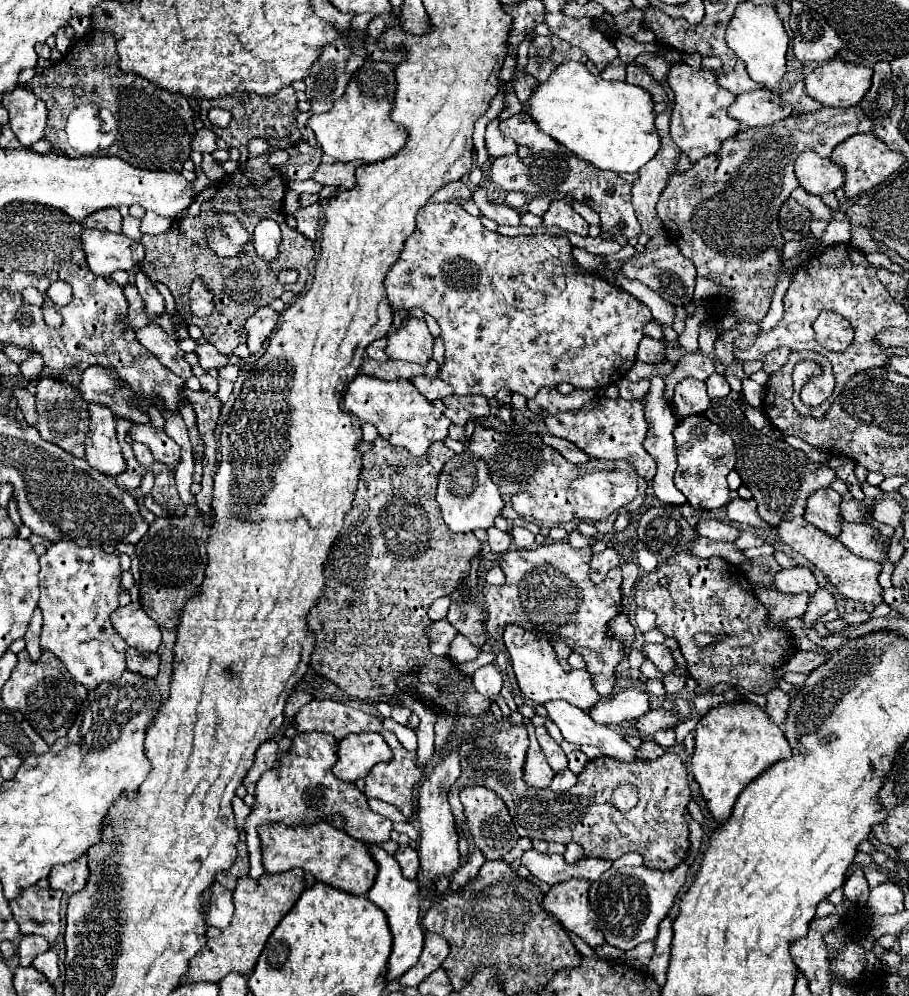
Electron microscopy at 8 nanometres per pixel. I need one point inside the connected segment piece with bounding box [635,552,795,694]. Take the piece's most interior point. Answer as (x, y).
(710, 595)

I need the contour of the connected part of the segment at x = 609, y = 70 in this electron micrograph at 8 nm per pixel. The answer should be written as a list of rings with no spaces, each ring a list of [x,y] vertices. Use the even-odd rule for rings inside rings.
[[[615,58],[611,66],[607,66],[599,76],[603,80],[625,80],[625,64],[621,62],[621,58]]]

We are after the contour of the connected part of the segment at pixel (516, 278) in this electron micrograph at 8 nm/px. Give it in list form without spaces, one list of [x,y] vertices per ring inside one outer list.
[[[447,202],[447,204],[427,204],[419,210],[417,214],[417,228],[415,232],[407,238],[405,250],[399,258],[399,262],[389,270],[387,274],[387,296],[395,312],[399,310],[411,310],[411,308],[421,308],[425,314],[433,316],[441,330],[443,330],[443,342],[445,342],[445,364],[441,368],[441,378],[453,386],[457,396],[465,394],[481,394],[485,398],[493,398],[501,388],[509,388],[511,392],[517,392],[525,396],[527,400],[533,398],[541,388],[555,388],[563,382],[573,384],[579,390],[595,390],[595,388],[605,388],[611,384],[617,384],[621,378],[627,376],[631,366],[635,364],[635,354],[637,354],[637,344],[643,338],[643,326],[651,322],[651,312],[643,306],[643,302],[631,298],[629,294],[623,294],[619,286],[609,284],[605,278],[599,278],[595,274],[583,272],[575,268],[575,258],[573,258],[573,244],[565,236],[555,236],[555,234],[535,234],[531,238],[507,238],[497,232],[489,232],[479,218],[471,216],[465,212],[461,206]]]

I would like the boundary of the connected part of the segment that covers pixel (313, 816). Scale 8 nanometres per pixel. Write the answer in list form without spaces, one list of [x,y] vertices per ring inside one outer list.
[[[311,732],[311,734],[297,734],[291,740],[291,748],[283,754],[279,766],[271,768],[261,776],[257,782],[255,798],[257,806],[245,820],[247,832],[247,848],[251,858],[251,878],[259,878],[265,874],[261,862],[261,840],[259,840],[259,826],[263,824],[287,824],[287,826],[307,826],[321,820],[333,820],[335,814],[343,816],[345,826],[343,830],[359,842],[387,842],[389,832],[393,830],[393,822],[383,818],[381,814],[371,812],[367,806],[367,798],[357,790],[353,782],[339,780],[331,768],[337,760],[337,740],[325,732]]]

